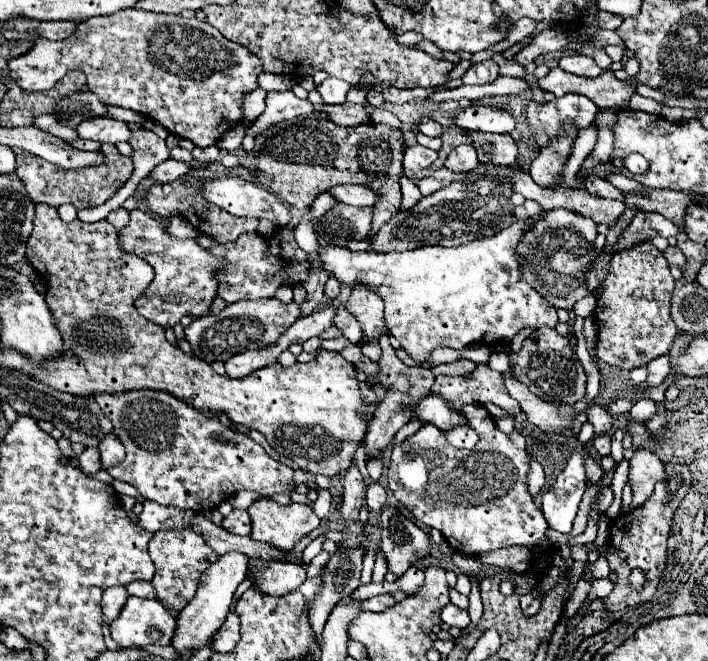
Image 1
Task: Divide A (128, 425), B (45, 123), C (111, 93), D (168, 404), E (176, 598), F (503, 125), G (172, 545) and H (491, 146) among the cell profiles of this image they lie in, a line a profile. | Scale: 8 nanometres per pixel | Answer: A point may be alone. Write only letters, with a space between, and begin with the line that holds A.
A D
B
C
E G
F
H

